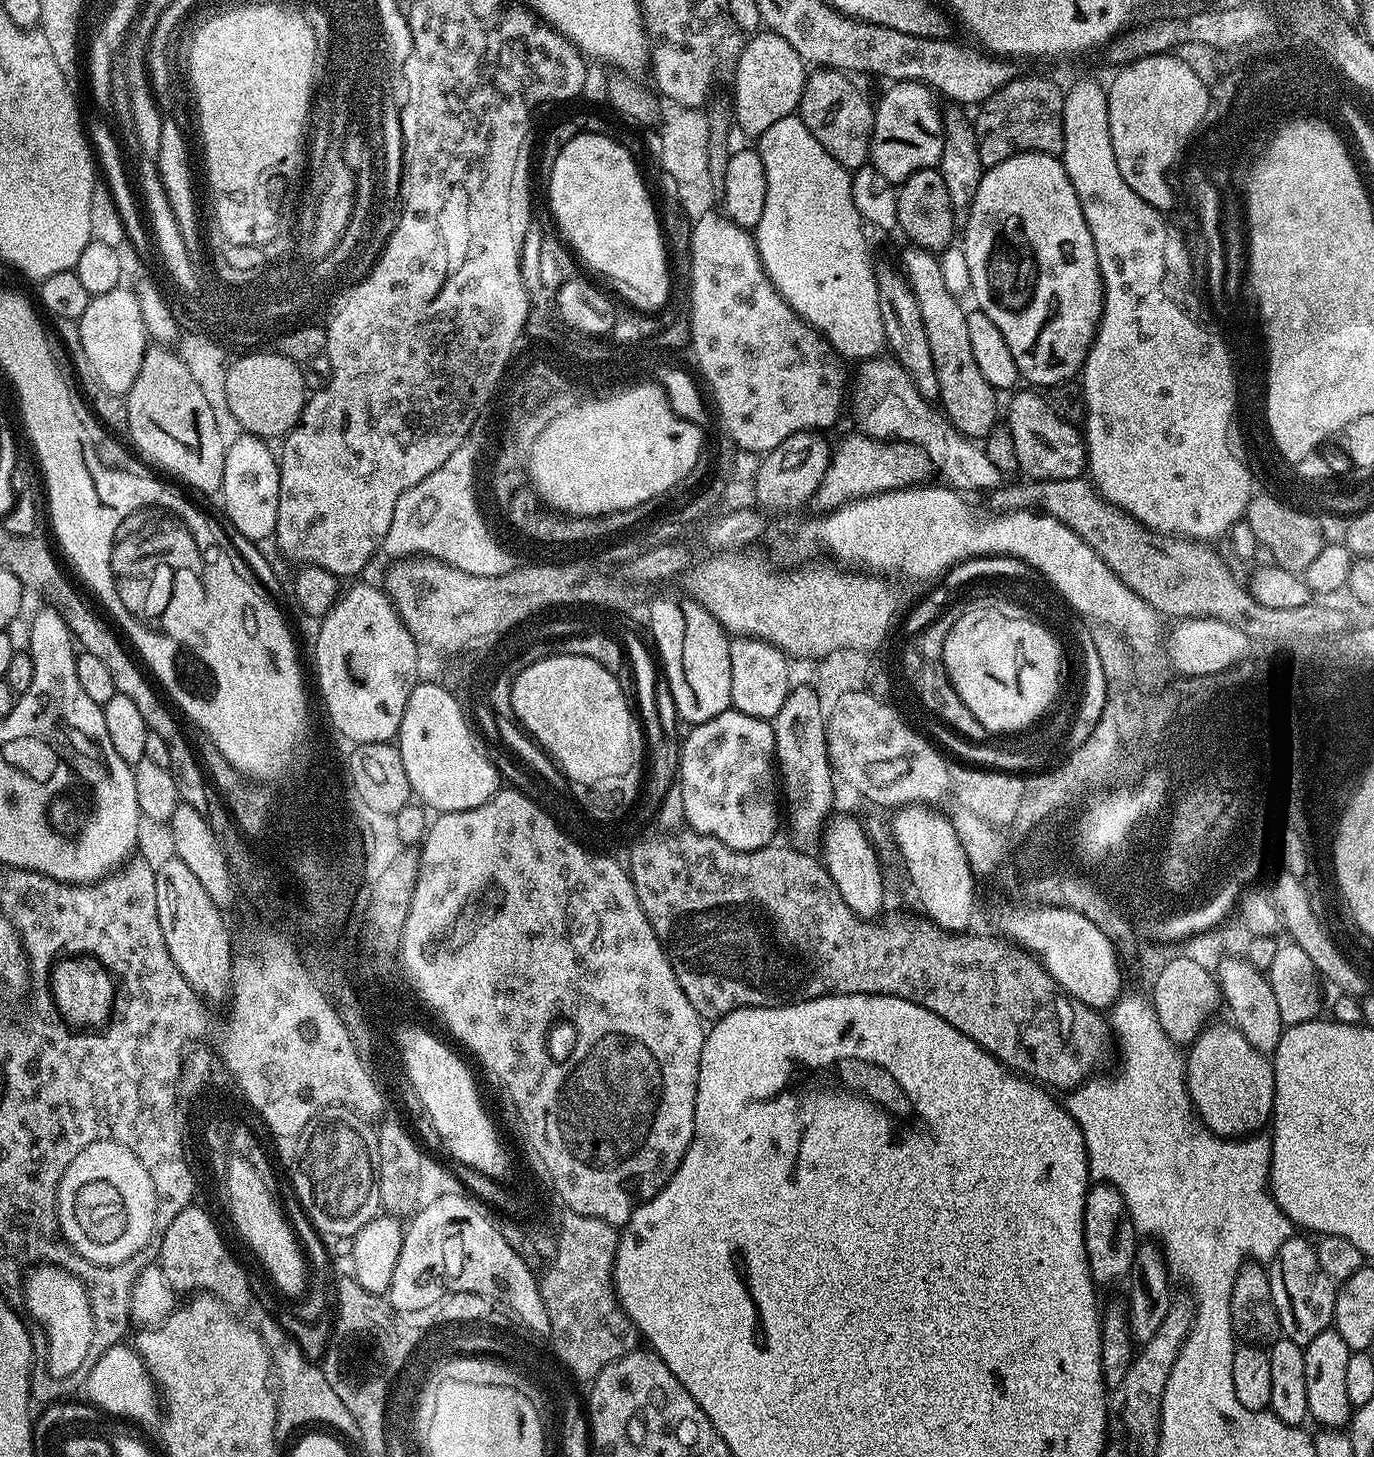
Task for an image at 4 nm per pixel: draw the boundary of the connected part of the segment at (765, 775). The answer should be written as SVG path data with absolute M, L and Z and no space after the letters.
M729 710L710 718L710 722L691 725L687 729L688 737L683 737L680 746L679 786L682 788L684 819L687 827L694 832L718 838L734 850L753 852L767 848L776 836L776 827L782 824L782 808L776 805L778 800L778 772L774 767L776 743L771 723L762 718L750 718Z

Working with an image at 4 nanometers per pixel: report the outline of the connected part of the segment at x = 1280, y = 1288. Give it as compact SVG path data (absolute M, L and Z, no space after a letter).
M1299 1238L1288 1240L1280 1247L1278 1254L1272 1257L1267 1273L1270 1290L1274 1294L1274 1306L1278 1310L1280 1330L1287 1339L1303 1346L1314 1338L1318 1338L1318 1334L1327 1332L1333 1327L1337 1285L1326 1274L1326 1270L1322 1270L1322 1266L1318 1266L1318 1254L1311 1243L1307 1244L1306 1241L1299 1240Z

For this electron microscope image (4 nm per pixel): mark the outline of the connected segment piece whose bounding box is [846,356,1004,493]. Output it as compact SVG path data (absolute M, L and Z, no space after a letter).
M890 356L872 357L861 361L855 368L856 374L850 380L846 402L856 420L855 426L861 433L875 440L895 440L910 442L919 446L928 455L931 465L944 476L943 480L949 487L959 492L995 491L1004 482L999 468L989 456L976 444L971 437L966 437L956 429L951 420L939 409L932 410L933 405L919 394L912 378L905 372L902 365Z

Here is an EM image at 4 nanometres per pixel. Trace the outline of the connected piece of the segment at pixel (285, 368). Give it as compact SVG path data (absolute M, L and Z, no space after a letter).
M277 353L270 357L252 357L237 365L232 378L225 390L230 392L236 415L244 420L245 433L261 438L271 438L270 436L283 438L300 423L300 416L306 403L306 389L304 372L295 360L288 360Z

